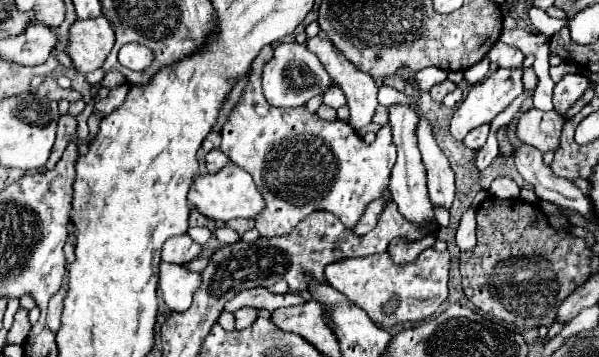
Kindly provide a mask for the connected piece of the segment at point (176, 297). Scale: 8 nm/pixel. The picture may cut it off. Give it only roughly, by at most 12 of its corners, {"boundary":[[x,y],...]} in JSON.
{"boundary":[[161,263],[159,287],[171,311],[187,311],[201,273]]}

